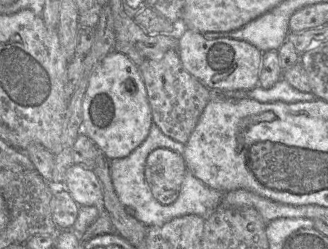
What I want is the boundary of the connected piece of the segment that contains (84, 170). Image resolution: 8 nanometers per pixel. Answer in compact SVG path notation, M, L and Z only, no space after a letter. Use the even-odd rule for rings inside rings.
M72 164L66 170L64 187L79 206L101 207L102 186L91 165Z

